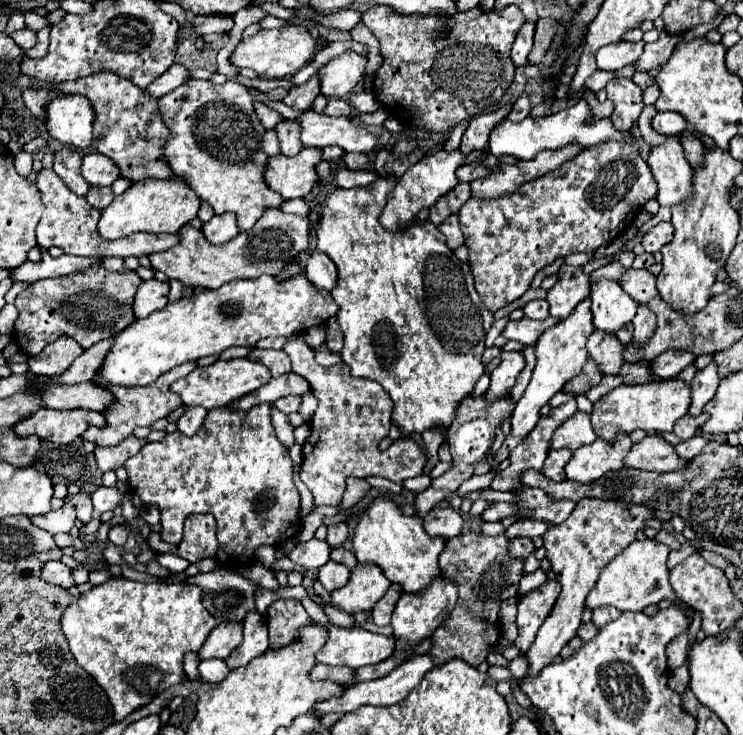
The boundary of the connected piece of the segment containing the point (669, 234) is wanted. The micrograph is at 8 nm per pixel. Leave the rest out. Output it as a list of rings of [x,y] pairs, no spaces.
[[[663,221],[647,231],[643,237],[642,245],[645,252],[655,253],[655,251],[661,251],[661,247],[667,245],[671,239],[673,239],[673,225]]]

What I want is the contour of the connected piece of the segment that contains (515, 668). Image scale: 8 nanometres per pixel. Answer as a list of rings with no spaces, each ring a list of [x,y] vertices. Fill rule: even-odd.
[[[519,655],[509,662],[509,670],[513,676],[521,680],[527,676],[528,673],[528,661],[525,656]],[[525,673],[525,675],[523,675]]]

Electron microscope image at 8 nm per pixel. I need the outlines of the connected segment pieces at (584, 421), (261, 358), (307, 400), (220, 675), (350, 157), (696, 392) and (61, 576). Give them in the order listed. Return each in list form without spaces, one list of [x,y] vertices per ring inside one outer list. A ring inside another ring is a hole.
[[[577,411],[563,425],[559,425],[559,429],[553,433],[551,449],[575,451],[575,449],[579,449],[583,445],[589,445],[595,439],[597,439],[597,435],[595,435],[595,431],[591,427],[589,415]]]
[[[253,349],[249,355],[251,361],[263,363],[273,377],[281,377],[291,371],[291,361],[285,351],[275,351],[275,349]]]
[[[313,393],[303,395],[303,403],[301,403],[301,407],[299,407],[299,413],[301,413],[301,417],[303,417],[307,423],[311,421],[315,409],[317,409],[317,399],[313,397]]]
[[[205,659],[200,661],[198,670],[201,680],[209,683],[222,681],[230,672],[225,661],[220,659]]]
[[[343,153],[341,159],[347,169],[365,169],[367,165],[367,155],[363,153]]]
[[[711,361],[705,369],[699,369],[691,381],[691,415],[699,415],[703,405],[713,399],[715,391],[719,387],[719,375],[717,375],[717,365]]]
[[[47,561],[47,565],[43,565],[43,573],[41,577],[49,583],[61,585],[63,589],[69,589],[73,585],[73,577],[71,577],[71,569],[67,565],[63,565],[61,561]]]

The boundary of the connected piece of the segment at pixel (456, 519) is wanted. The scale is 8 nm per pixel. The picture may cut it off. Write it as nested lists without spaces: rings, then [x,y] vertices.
[[[435,507],[423,517],[423,529],[431,537],[451,539],[461,535],[463,531],[463,517],[451,507]]]

